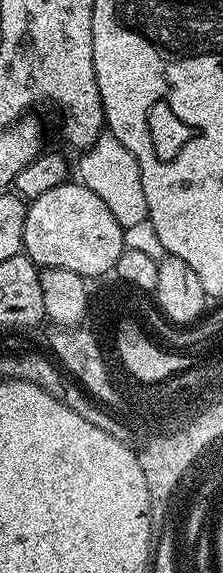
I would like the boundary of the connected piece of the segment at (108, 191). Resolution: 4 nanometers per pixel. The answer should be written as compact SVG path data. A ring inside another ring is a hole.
M103 133L91 147L85 148L76 159L76 175L83 187L92 189L104 205L108 205L108 213L116 217L123 229L137 225L148 219L148 201L144 199L144 181L140 177L140 165L116 136Z

